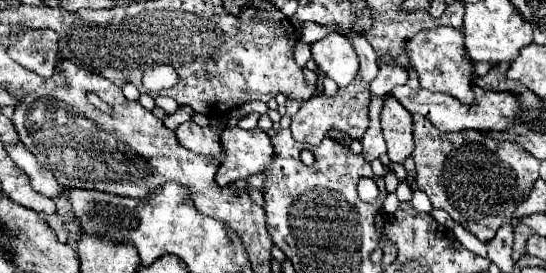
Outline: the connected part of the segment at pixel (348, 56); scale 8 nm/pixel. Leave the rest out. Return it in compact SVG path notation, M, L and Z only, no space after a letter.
M332 32L326 38L314 42L310 48L318 68L338 86L348 86L348 82L354 80L358 72L358 56L346 36Z

